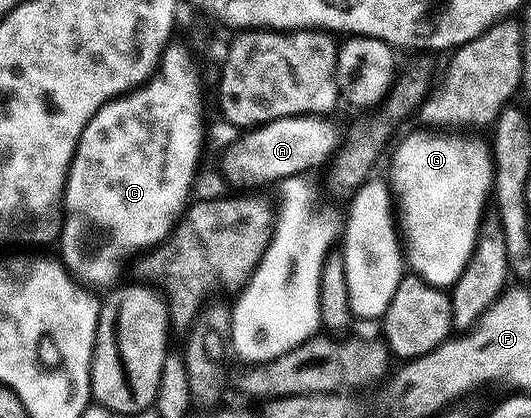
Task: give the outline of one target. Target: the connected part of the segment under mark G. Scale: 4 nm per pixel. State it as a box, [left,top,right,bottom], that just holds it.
[389,130,495,289]

